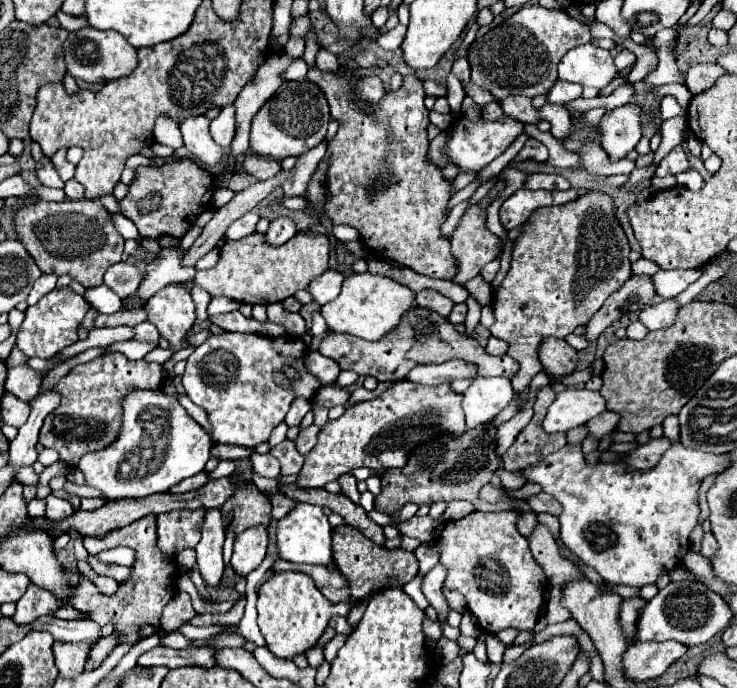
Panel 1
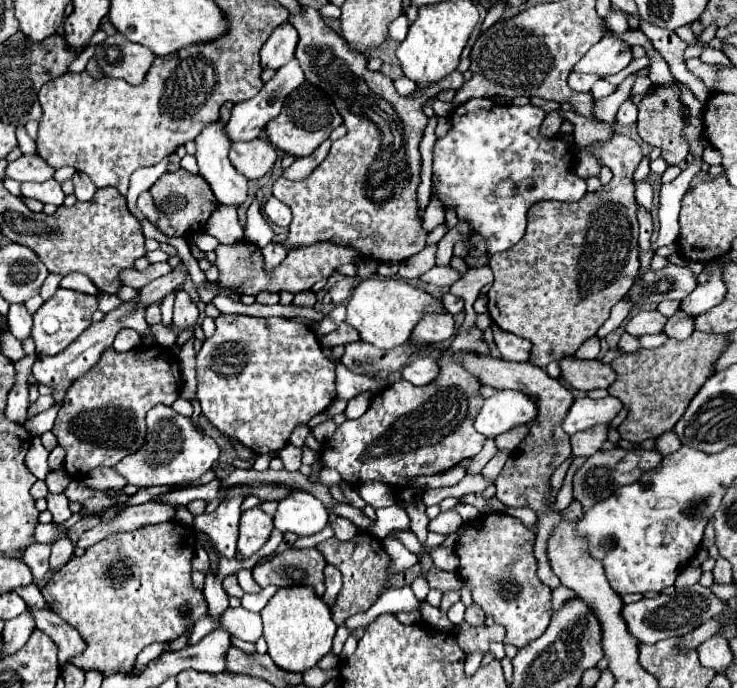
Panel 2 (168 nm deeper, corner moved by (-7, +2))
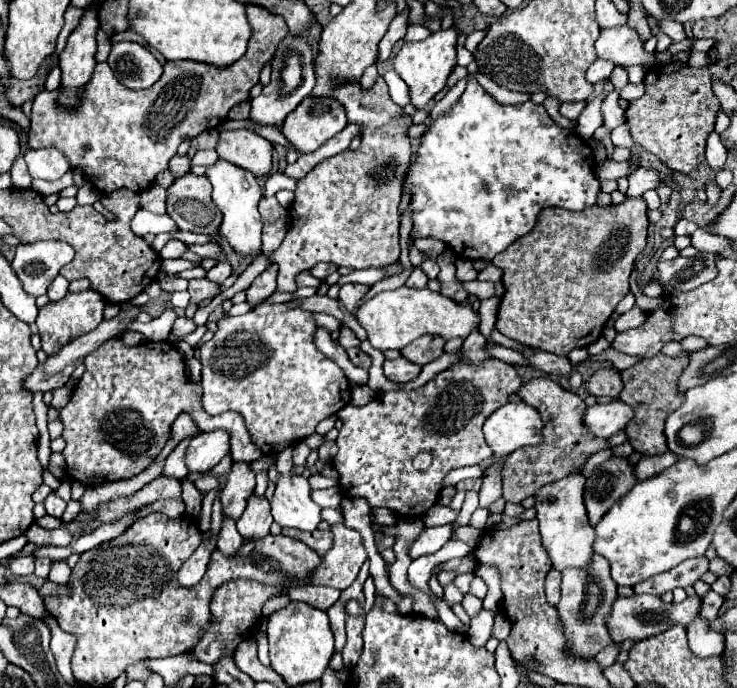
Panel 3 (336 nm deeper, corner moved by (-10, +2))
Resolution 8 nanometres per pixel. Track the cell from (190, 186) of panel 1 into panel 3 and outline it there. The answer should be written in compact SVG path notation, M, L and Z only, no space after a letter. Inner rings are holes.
M185 174L167 188L167 214L181 230L191 230L213 238L223 214L211 200L211 182L207 176Z

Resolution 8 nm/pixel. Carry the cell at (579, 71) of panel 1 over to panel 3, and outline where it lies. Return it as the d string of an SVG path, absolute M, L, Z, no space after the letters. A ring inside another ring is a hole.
M621 24L619 28L601 30L601 36L595 42L595 50L599 58L613 60L617 66L655 64L655 54L643 50L643 38L627 24Z

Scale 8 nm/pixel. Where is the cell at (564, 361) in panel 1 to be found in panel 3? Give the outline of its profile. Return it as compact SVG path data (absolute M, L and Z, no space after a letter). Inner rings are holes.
M601 368L597 370L589 382L585 384L589 394L593 396L607 396L607 398L619 398L619 392L623 388L621 374L613 368Z

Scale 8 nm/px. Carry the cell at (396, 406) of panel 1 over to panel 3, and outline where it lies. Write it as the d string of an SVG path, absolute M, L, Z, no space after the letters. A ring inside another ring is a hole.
M487 360L481 364L453 364L417 390L383 392L381 398L361 408L347 404L337 414L343 426L337 438L339 452L333 460L339 472L341 494L345 498L365 498L371 508L389 508L399 516L423 516L437 502L447 472L479 464L493 454L481 428L497 408L509 402L509 396L515 394L521 384L513 366L501 360Z

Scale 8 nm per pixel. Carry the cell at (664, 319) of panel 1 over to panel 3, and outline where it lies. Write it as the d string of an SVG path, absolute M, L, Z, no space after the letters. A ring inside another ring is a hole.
M689 336L689 338L685 338L681 344L683 344L683 348L685 348L687 352L699 352L699 350L703 350L703 348L709 346L703 338L697 338L697 336Z

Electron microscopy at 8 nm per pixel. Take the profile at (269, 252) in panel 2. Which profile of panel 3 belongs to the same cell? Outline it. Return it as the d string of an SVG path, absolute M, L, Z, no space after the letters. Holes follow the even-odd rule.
M275 264L271 268L267 268L263 274L259 274L255 278L255 282L247 288L247 304L251 306L257 306L261 304L265 298L269 298L277 284L275 284L275 278L277 278L277 272L275 272Z

